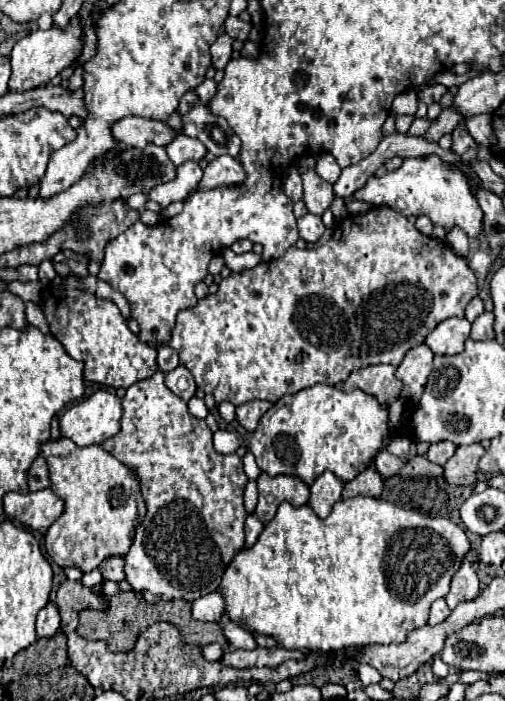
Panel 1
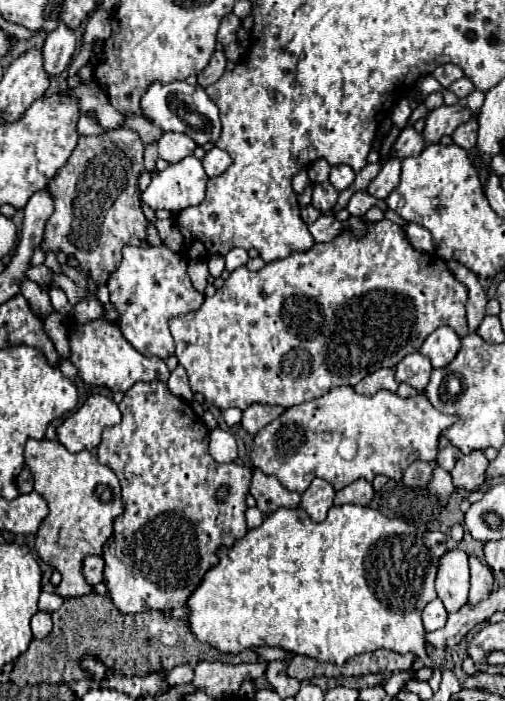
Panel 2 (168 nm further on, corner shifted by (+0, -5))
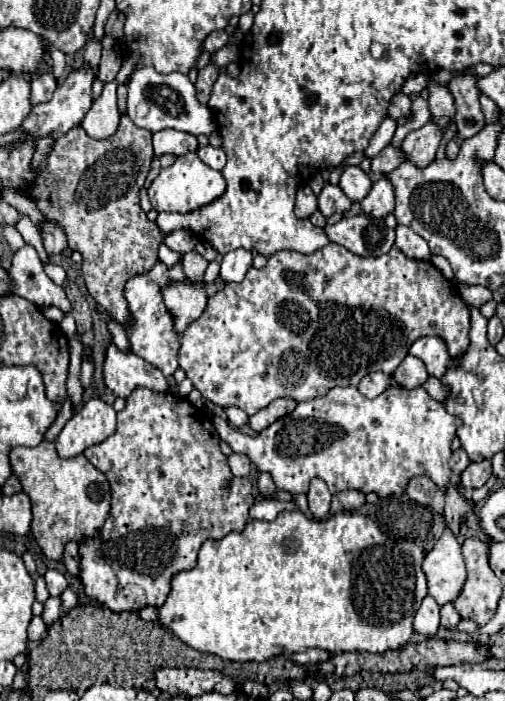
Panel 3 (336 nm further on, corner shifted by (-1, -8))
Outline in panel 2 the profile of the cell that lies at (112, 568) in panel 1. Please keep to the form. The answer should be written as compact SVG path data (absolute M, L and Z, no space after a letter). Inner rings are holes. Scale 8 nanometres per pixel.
M89 556L83 560L83 574L89 584L103 582L103 558L101 556Z

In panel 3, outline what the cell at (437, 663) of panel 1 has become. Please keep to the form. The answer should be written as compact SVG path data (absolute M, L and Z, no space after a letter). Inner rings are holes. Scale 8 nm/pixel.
M282 511L270 523L252 519L242 533L232 531L220 541L204 541L196 565L172 577L172 593L162 607L156 607L156 615L160 625L186 645L230 661L266 661L310 647L332 653L384 653L410 643L412 621L414 631L422 635L438 633L440 607L426 596L422 561L424 549L418 543L392 543L374 521L356 511L342 511L324 521L310 521L302 511Z

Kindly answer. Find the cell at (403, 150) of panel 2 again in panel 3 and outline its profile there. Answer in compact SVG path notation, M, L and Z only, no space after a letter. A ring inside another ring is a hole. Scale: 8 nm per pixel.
M392 145L384 147L376 157L372 157L372 171L374 173L390 173L392 169L396 169L400 163L404 161L404 153Z

